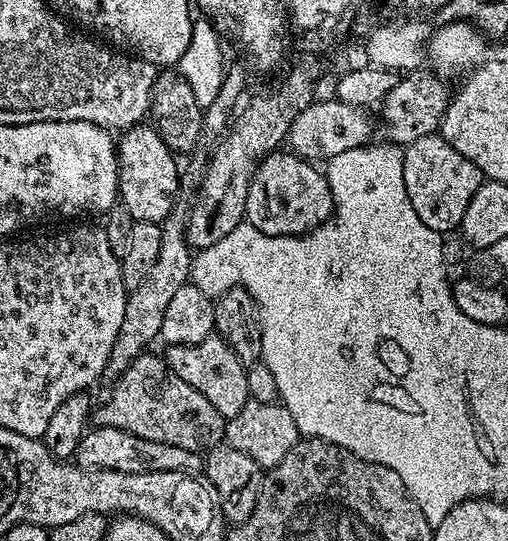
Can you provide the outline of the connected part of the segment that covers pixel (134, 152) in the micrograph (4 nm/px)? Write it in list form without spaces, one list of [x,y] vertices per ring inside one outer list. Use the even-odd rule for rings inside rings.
[[[136,125],[133,127],[127,128],[126,131],[122,132],[118,136],[117,139],[117,150],[119,153],[119,198],[118,202],[122,205],[122,207],[127,210],[132,220],[138,221],[140,219],[144,219],[145,221],[149,221],[150,223],[161,224],[168,216],[172,214],[172,209],[175,205],[175,194],[179,191],[179,167],[175,164],[176,156],[167,148],[165,145],[165,141],[159,136],[158,131],[155,130],[154,126],[151,125]]]

